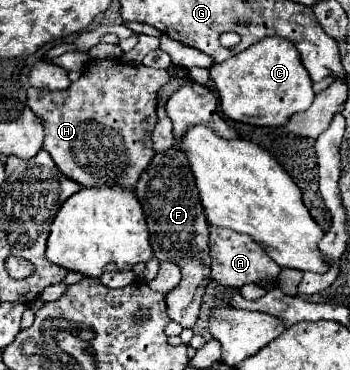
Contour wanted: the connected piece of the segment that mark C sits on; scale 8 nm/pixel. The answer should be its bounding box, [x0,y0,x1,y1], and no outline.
[210,36,314,126]

